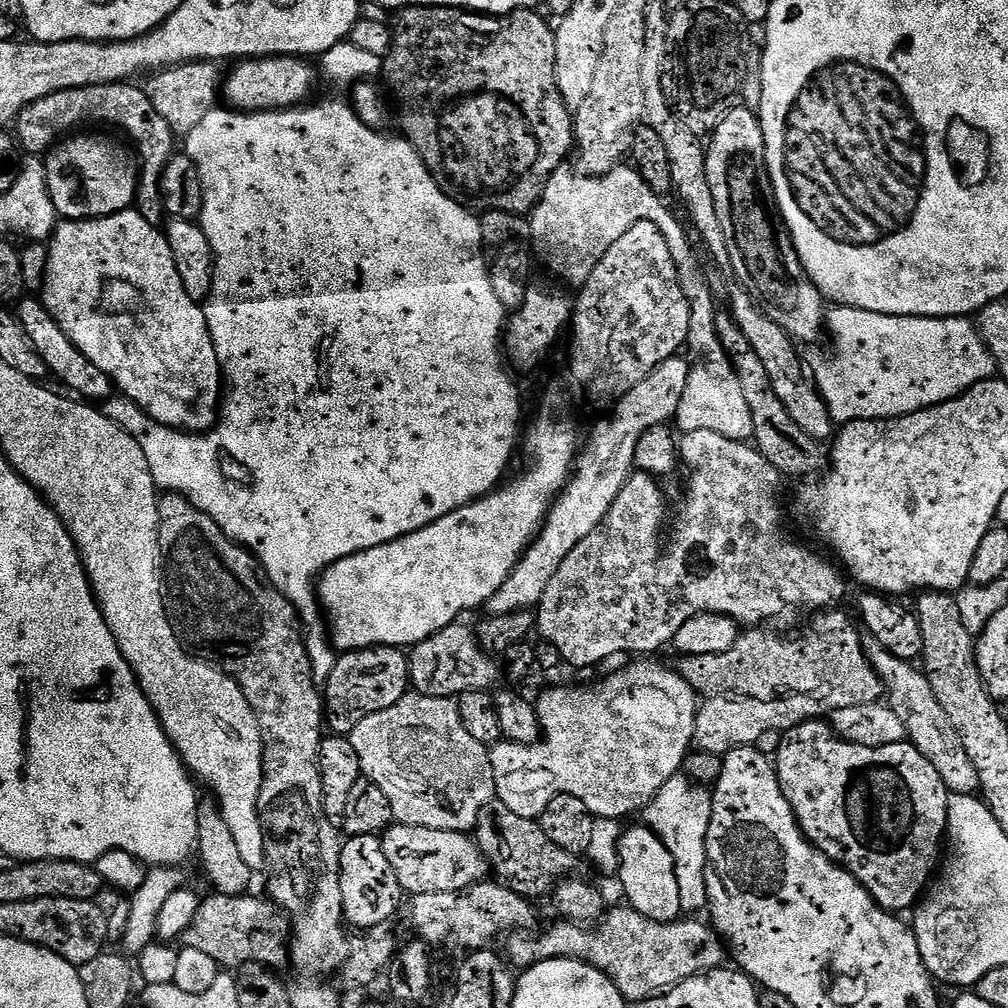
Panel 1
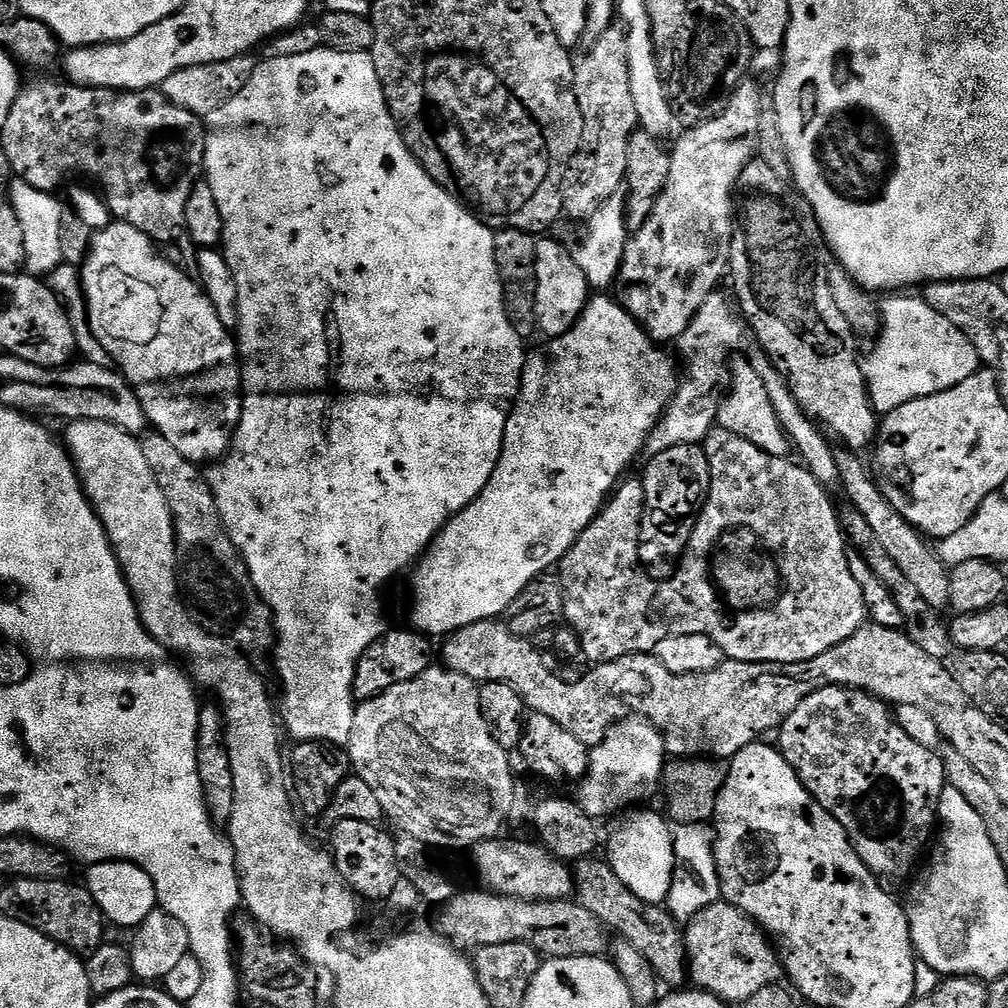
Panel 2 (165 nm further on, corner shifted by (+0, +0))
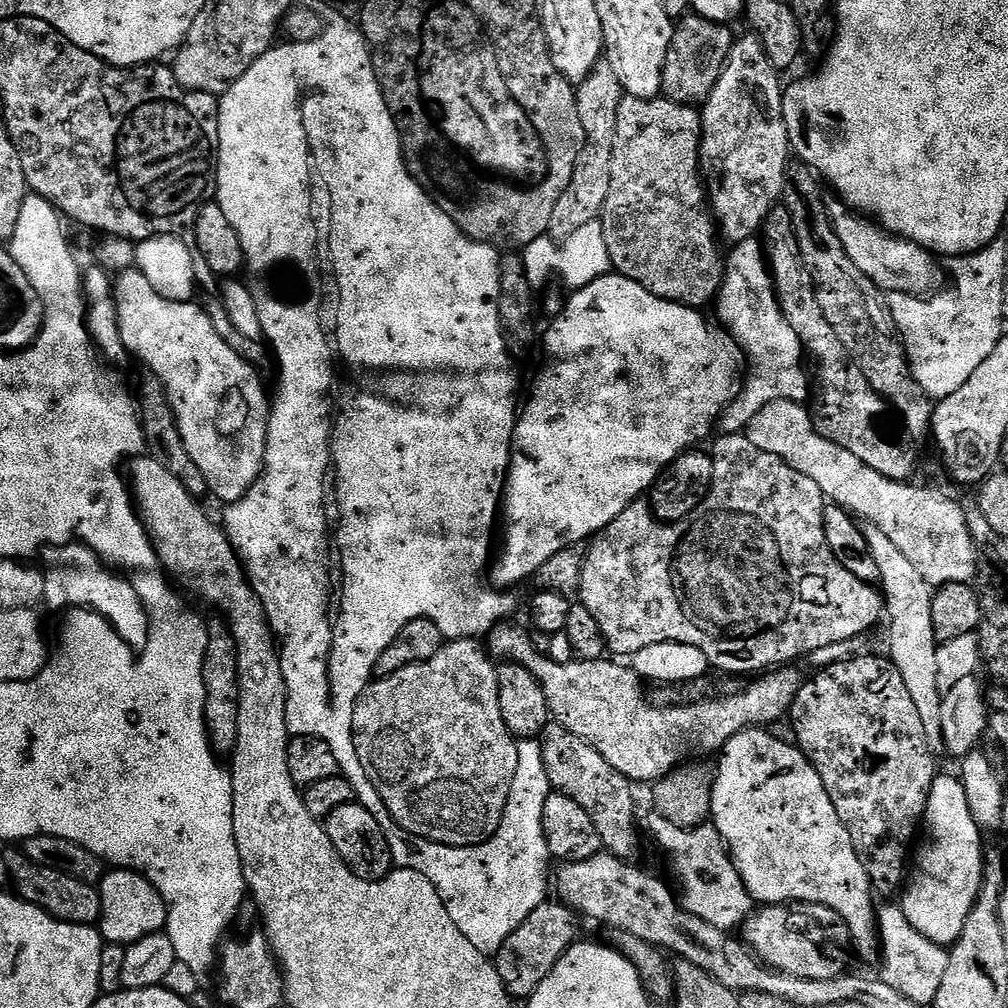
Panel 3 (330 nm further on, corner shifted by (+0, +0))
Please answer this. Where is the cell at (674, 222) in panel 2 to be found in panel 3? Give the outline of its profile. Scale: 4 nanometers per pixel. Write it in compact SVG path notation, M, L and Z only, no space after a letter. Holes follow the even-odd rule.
M747 35L733 43L730 58L714 90L703 101L700 117L700 162L703 175L710 181L710 211L718 225L719 235L727 243L729 240L732 246L753 239L763 229L770 210L781 203L790 159L781 73L770 62L759 37Z

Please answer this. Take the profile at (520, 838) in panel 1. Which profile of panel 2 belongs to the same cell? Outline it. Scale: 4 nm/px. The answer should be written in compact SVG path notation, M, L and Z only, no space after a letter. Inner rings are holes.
M596 859L575 861L574 899L576 903L586 906L586 910L590 910L590 914L594 914L609 933L630 942L630 946L634 946L634 950L638 950L638 954L642 954L642 958L646 958L646 962L654 966L661 985L672 990L683 989L690 973L688 952L684 949L681 925L672 917L667 907L642 902L642 898L638 898L638 894L634 894L634 890L630 890L630 886L626 886L626 882L618 878L618 874L614 874L607 859Z

